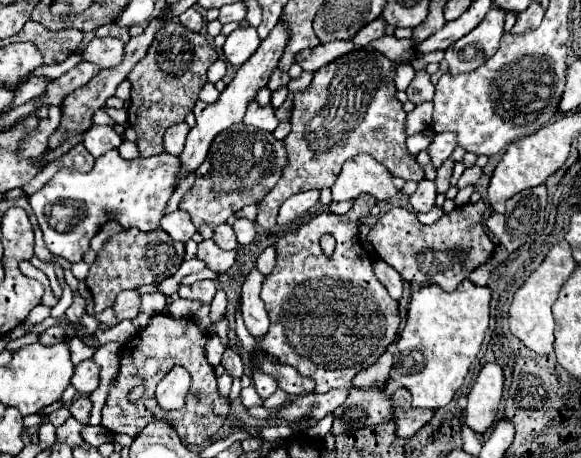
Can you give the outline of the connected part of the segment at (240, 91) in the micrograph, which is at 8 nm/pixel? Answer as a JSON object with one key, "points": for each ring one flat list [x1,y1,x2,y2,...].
{"points":[[279,22,277,28,275,28,275,32,271,32,271,36,267,36,267,40,261,42,261,46,255,50,255,54,237,70,235,78,233,78,233,80,227,84,227,88,219,94,219,100,217,100,217,102,213,102,213,104,205,104,205,102,195,104,193,114,195,114,195,118,197,118,197,124,195,124,195,128,191,128,191,132,189,132,189,136,187,136,185,150,183,150,181,156,179,156,179,158,183,160,183,164,185,164,185,172,199,168,199,164,201,164,201,162,205,160,205,156,207,156,207,150,209,150,213,138,215,138,219,132,223,132,223,130,227,130,227,128,231,128,233,124,239,124,239,122,243,120,249,102,255,98,255,94,257,94,263,86,267,86,269,76,271,76,273,70,277,68,277,60,279,60,279,56,283,54,285,44,287,44,287,32,283,32,283,24]]}

